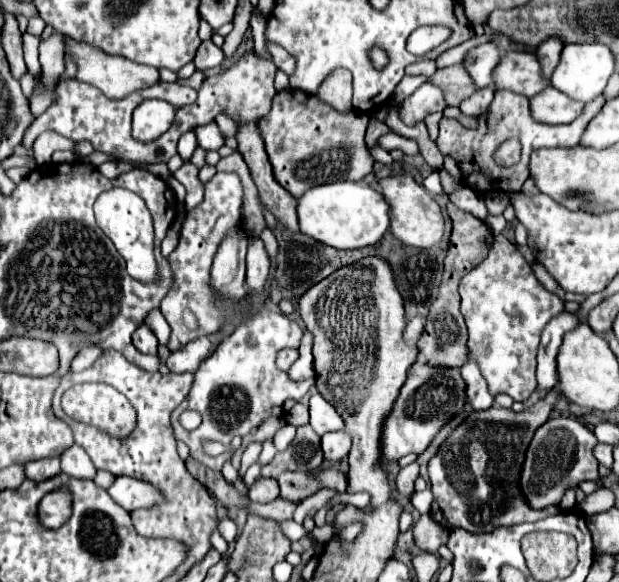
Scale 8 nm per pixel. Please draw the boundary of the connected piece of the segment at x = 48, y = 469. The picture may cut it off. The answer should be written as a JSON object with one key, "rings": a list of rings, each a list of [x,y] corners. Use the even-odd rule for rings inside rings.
{"rings":[[[42,458],[26,464],[26,476],[32,480],[46,480],[60,472],[60,458]]]}

